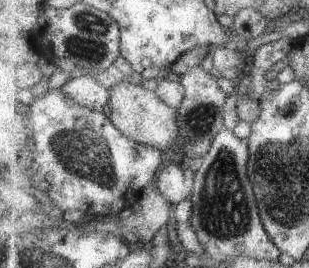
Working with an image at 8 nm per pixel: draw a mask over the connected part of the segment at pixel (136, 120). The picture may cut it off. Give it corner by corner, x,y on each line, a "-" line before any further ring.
124,81
111,89
109,108
111,109
109,117
114,126
136,142
156,146
164,152
168,150
174,152
174,146
178,146
179,112
162,102
156,91
152,92
142,84

